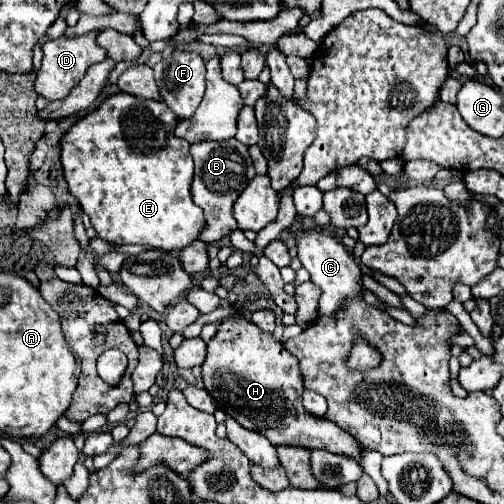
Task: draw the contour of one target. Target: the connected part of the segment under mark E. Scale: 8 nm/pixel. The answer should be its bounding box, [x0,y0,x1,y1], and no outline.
[60,93,204,251]

